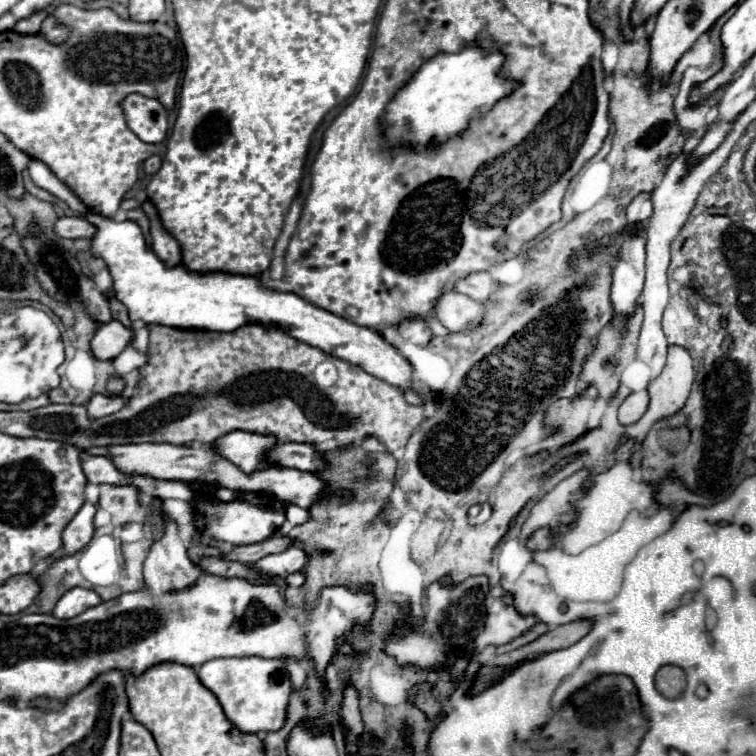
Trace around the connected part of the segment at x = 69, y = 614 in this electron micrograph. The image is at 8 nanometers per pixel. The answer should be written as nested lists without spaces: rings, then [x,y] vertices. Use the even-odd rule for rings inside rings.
[[[73,588],[57,602],[53,616],[67,620],[67,618],[73,618],[73,616],[85,612],[91,606],[97,606],[99,602],[101,602],[101,598],[97,592],[87,590],[87,588]]]

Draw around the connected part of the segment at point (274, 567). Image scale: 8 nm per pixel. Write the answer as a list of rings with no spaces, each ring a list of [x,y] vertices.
[[[291,546],[289,550],[281,552],[281,554],[271,554],[265,556],[263,560],[259,560],[255,566],[263,572],[263,574],[271,574],[271,576],[281,576],[285,578],[291,572],[299,572],[301,568],[305,568],[305,564],[311,560],[311,556],[297,546]]]

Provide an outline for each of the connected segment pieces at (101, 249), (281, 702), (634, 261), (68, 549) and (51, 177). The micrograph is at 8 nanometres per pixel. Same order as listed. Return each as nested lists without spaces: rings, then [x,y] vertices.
[[[89,212],[85,218],[97,226],[97,234],[91,238],[91,254],[105,260],[113,276],[113,290],[117,292],[115,296],[127,306],[131,322],[143,320],[147,324],[161,324],[171,328],[217,332],[231,332],[249,322],[279,326],[297,340],[317,346],[331,356],[357,364],[371,376],[399,388],[405,394],[405,400],[411,404],[421,406],[433,400],[433,396],[413,388],[413,368],[409,360],[379,332],[357,326],[341,316],[317,308],[295,294],[263,288],[255,276],[235,276],[223,272],[191,274],[189,270],[185,270],[185,266],[167,268],[153,254],[153,250],[147,248],[137,222],[115,222],[95,212]]]
[[[215,658],[205,662],[199,668],[199,680],[209,688],[219,702],[223,702],[223,712],[235,727],[247,734],[263,732],[275,732],[279,730],[287,720],[287,704],[291,696],[291,680],[285,670],[283,660],[267,660],[267,658]]]
[[[645,232],[625,240],[621,248],[621,260],[613,270],[611,302],[619,316],[633,316],[637,300],[645,282]]]
[[[85,502],[81,506],[81,510],[75,514],[75,518],[67,524],[67,528],[63,532],[65,554],[73,554],[89,544],[89,540],[95,534],[95,524],[93,524],[95,512],[97,512],[97,506],[91,502]]]
[[[31,160],[27,172],[31,174],[31,180],[33,180],[39,188],[43,188],[43,190],[51,192],[53,196],[61,198],[61,200],[63,200],[71,210],[75,210],[77,214],[81,214],[81,216],[87,214],[87,206],[85,206],[63,182],[57,180],[57,176],[55,176],[41,160]]]

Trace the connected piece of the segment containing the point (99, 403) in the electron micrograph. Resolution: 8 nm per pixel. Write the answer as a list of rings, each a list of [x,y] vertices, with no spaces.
[[[95,394],[91,396],[91,400],[87,402],[87,416],[91,420],[99,420],[103,416],[109,416],[113,412],[117,412],[119,408],[125,406],[125,398],[119,396],[103,396],[103,394]]]

